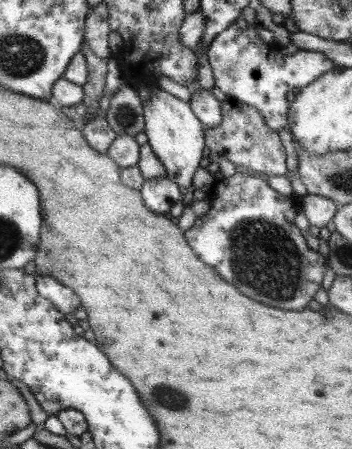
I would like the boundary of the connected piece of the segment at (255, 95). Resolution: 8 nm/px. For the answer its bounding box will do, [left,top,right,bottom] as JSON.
[207,18,336,132]

